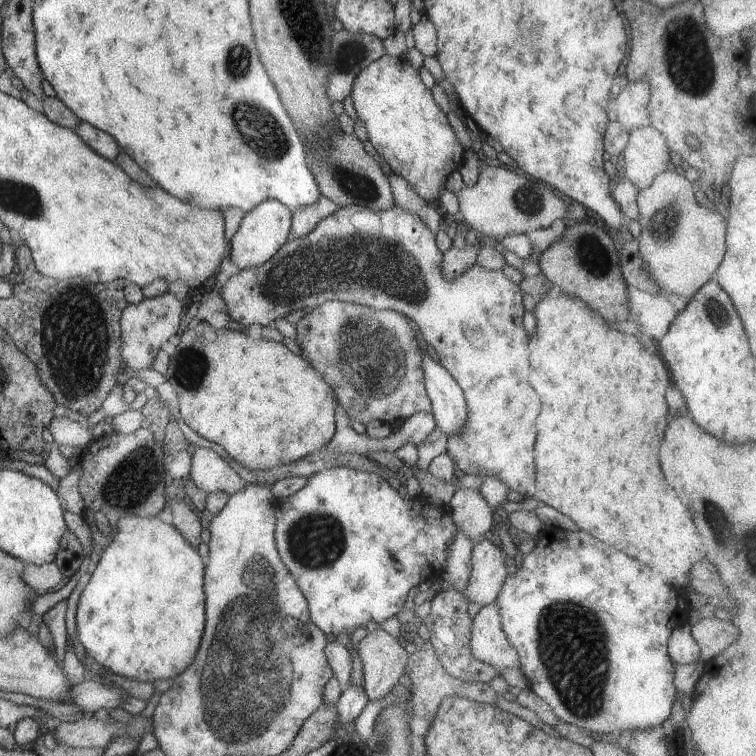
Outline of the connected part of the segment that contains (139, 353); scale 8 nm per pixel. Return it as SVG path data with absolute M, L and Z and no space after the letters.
M166 292L151 299L142 299L138 304L127 303L120 317L121 324L121 358L124 367L132 366L136 372L156 368L158 372L166 374L168 366L168 353L158 351L163 342L166 342L169 336L174 336L176 326L182 322L182 308L185 301L175 298L170 292Z

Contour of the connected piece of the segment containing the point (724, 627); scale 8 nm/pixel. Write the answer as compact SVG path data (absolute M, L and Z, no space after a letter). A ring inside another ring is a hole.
M730 616L726 619L717 617L701 619L691 626L691 633L698 643L704 663L718 656L739 637L738 627Z

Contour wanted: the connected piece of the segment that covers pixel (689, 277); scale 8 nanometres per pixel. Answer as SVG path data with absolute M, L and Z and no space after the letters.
M664 171L658 174L650 186L640 189L637 194L636 208L638 208L641 224L641 234L638 244L641 259L649 266L653 282L661 288L665 294L678 294L684 298L691 298L714 278L717 268L720 266L726 252L725 236L727 222L722 218L718 210L710 210L701 206L696 197L693 183L688 181L682 171Z

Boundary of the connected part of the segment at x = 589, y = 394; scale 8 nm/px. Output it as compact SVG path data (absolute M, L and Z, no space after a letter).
M564 292L556 298L547 294L539 296L536 308L533 310L536 317L536 330L530 336L530 382L542 396L542 412L536 420L538 424L538 440L534 446L535 456L535 479L537 491L534 499L539 500L543 505L552 506L558 512L566 514L572 518L580 530L586 530L588 534L596 536L604 544L640 560L642 564L650 566L652 570L662 572L670 582L676 586L686 586L688 584L688 571L694 562L704 558L704 546L698 540L696 524L692 520L690 510L684 506L684 502L670 490L670 484L660 468L658 462L658 450L664 438L664 432L668 428L668 404L664 400L664 394L670 386L670 374L666 370L667 364L662 362L656 354L650 354L648 350L640 343L639 336L627 335L617 329L608 328L604 317L601 317L592 307L589 307L582 299L576 298Z

